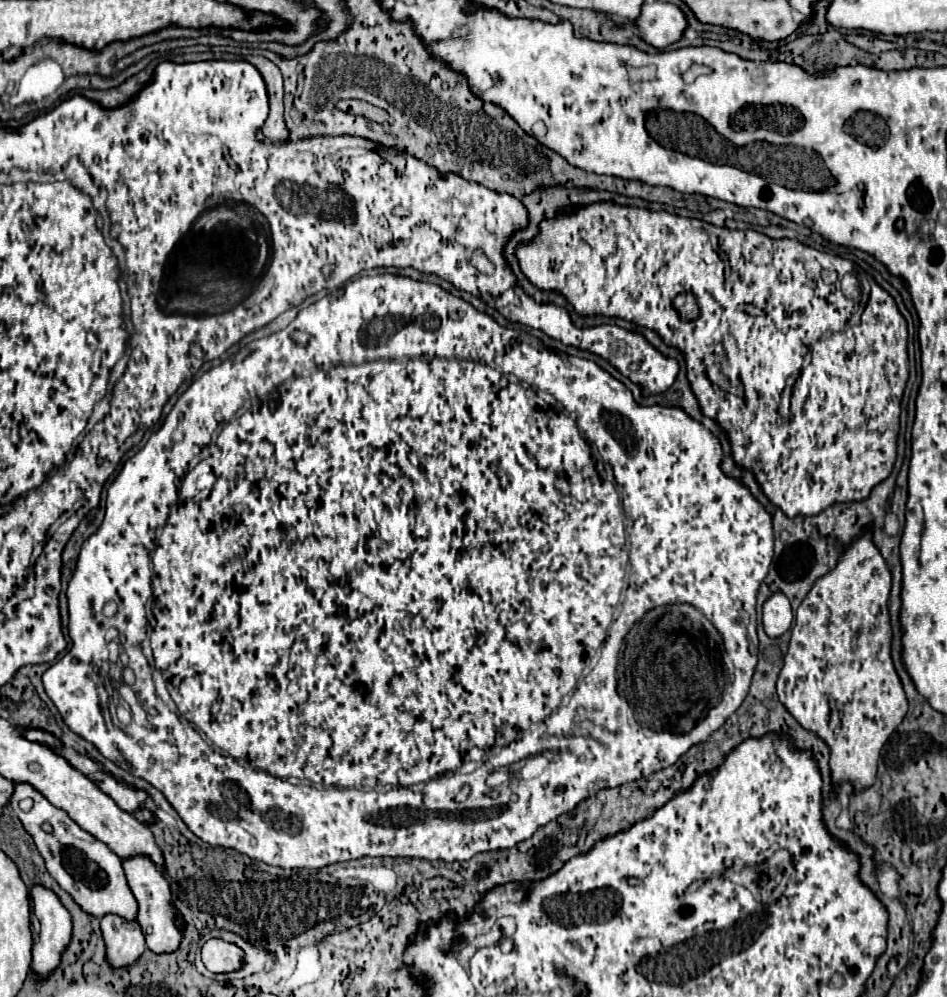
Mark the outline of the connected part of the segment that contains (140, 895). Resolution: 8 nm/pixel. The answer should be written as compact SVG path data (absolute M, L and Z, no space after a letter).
M135 856L135 860L123 860L123 870L125 876L131 884L131 890L135 892L135 898L139 902L139 916L137 922L143 930L143 936L147 940L147 948L155 954L169 954L175 952L181 944L181 932L175 928L175 906L171 902L171 890L167 878L147 860L147 856Z

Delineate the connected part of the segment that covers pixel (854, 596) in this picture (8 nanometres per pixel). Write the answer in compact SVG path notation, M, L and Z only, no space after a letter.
M865 528L861 536L857 536L841 554L837 566L833 570L829 570L827 574L823 574L821 578L815 580L813 588L807 592L805 600L801 602L801 606L797 608L795 614L795 626L791 630L791 642L789 642L789 650L785 656L785 664L781 668L779 680L777 680L777 694L779 700L785 704L785 708L791 712L791 716L805 728L815 732L819 738L823 738L829 748L831 748L831 776L833 782L851 782L855 790L863 790L869 788L875 782L875 774L877 774L877 760L879 760L879 752L883 748L883 744L887 742L887 738L893 734L893 730L897 728L897 724L901 724L905 712L907 712L907 698L901 686L901 680L893 668L893 660L891 660L891 624L889 624L889 610L887 610L887 600L889 600L889 590L891 590L891 572L881 556L881 552L875 548L873 540L871 540L871 530Z

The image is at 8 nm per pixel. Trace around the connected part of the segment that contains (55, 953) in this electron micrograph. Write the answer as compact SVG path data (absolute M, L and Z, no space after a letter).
M33 886L31 890L31 906L33 912L41 924L39 936L33 940L33 962L31 962L31 970L37 974L39 980L47 980L55 968L61 964L61 954L65 952L67 944L71 942L71 930L73 930L73 922L69 912L65 910L65 906L59 902L59 898L55 896L55 892L43 888L43 886Z

